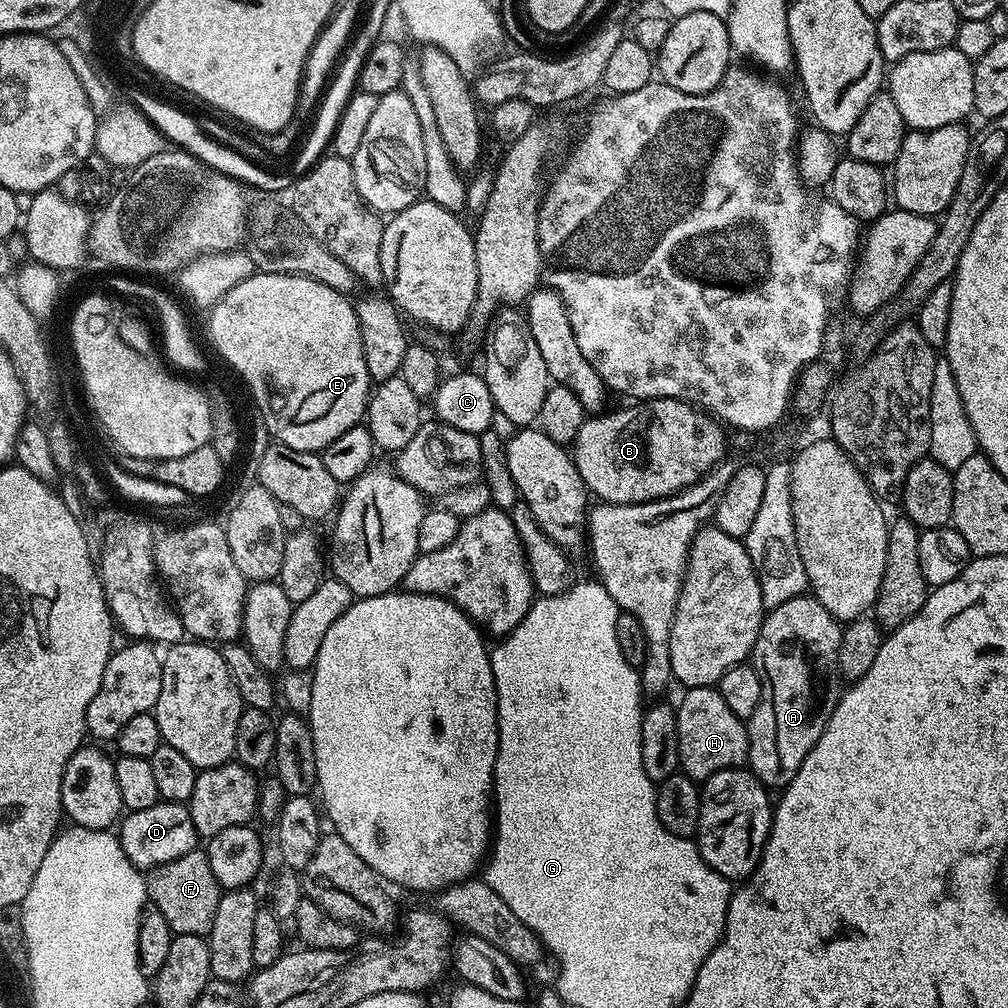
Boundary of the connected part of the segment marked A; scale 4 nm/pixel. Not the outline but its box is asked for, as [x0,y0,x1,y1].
[746,594,842,789]

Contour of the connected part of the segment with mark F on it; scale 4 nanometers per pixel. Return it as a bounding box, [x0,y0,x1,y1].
[146,850,221,937]

